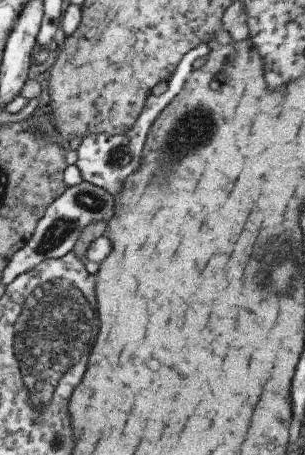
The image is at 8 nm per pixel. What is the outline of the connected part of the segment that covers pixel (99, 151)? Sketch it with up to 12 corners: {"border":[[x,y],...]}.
{"border":[[199,43],[177,63],[161,95],[147,95],[125,135],[90,134],[77,147],[83,181],[109,195],[139,165],[151,123],[183,88]]}

